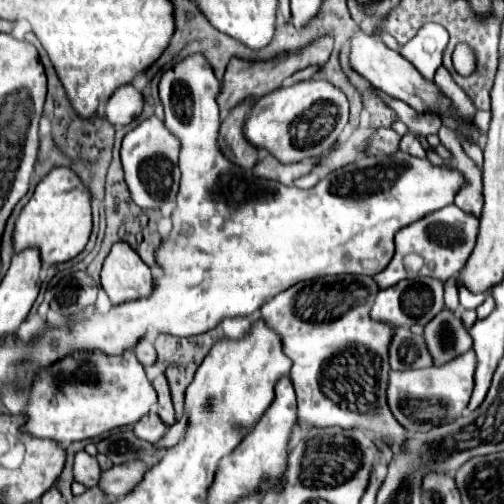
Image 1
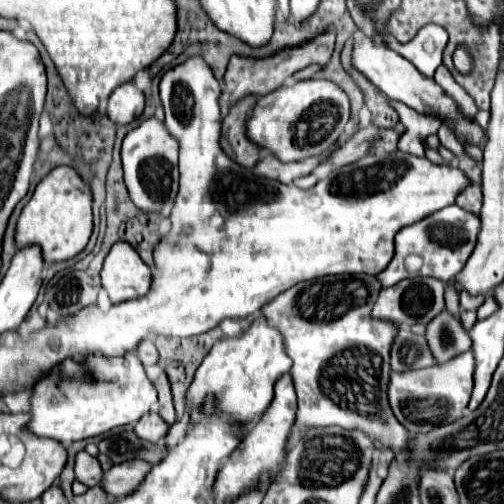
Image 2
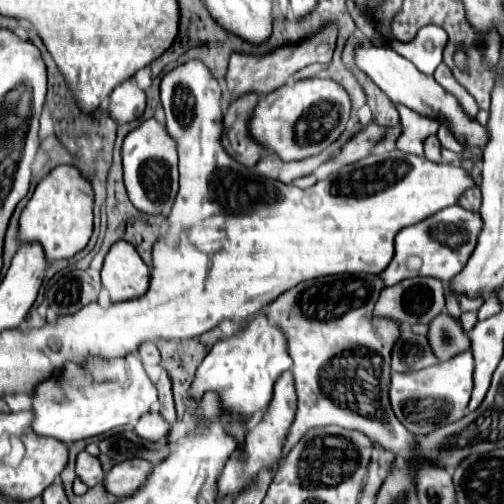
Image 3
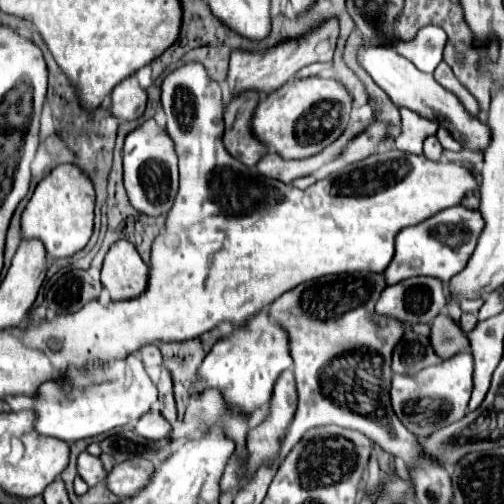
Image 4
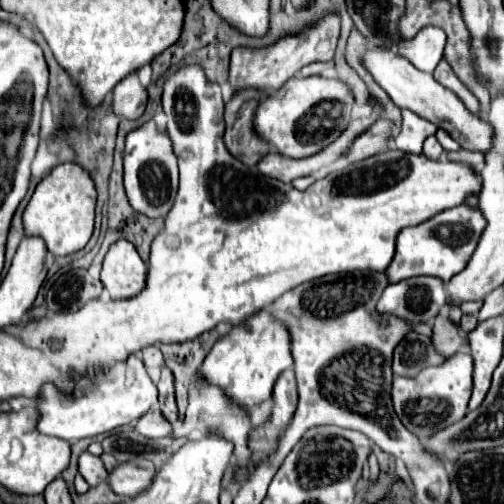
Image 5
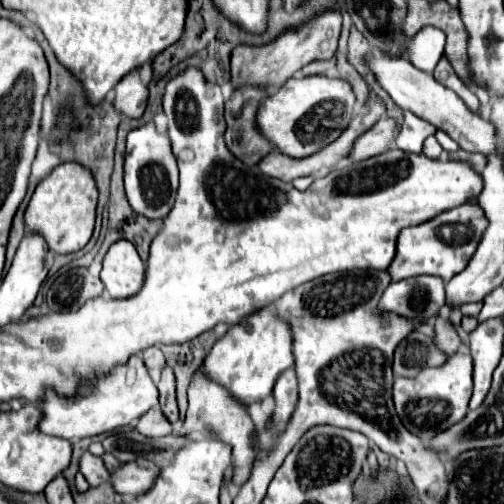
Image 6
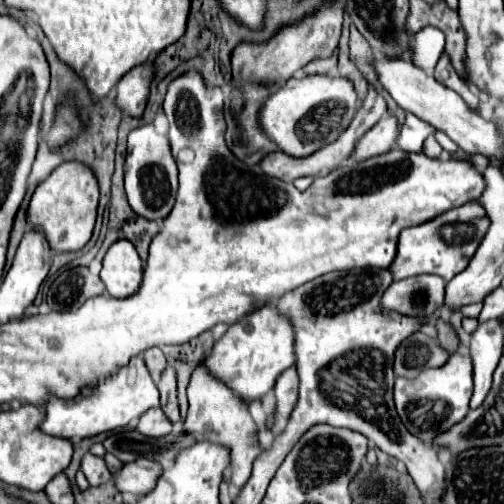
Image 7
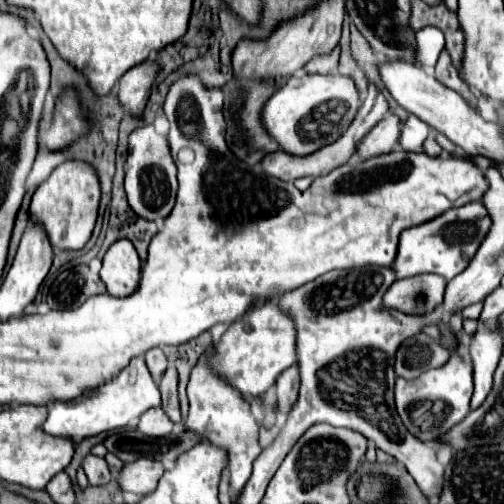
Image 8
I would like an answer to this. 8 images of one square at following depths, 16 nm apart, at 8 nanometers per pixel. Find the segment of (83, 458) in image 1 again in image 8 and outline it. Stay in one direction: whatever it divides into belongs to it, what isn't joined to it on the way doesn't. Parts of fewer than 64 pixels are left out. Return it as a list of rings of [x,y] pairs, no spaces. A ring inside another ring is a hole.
[[[88,454],[84,460],[82,460],[82,470],[86,472],[86,476],[88,476],[88,482],[92,484],[92,486],[100,486],[100,484],[106,484],[106,482],[110,482],[110,470],[108,470],[108,466],[106,466],[106,462],[104,462],[104,458],[100,458],[100,456],[94,456],[94,454]]]

